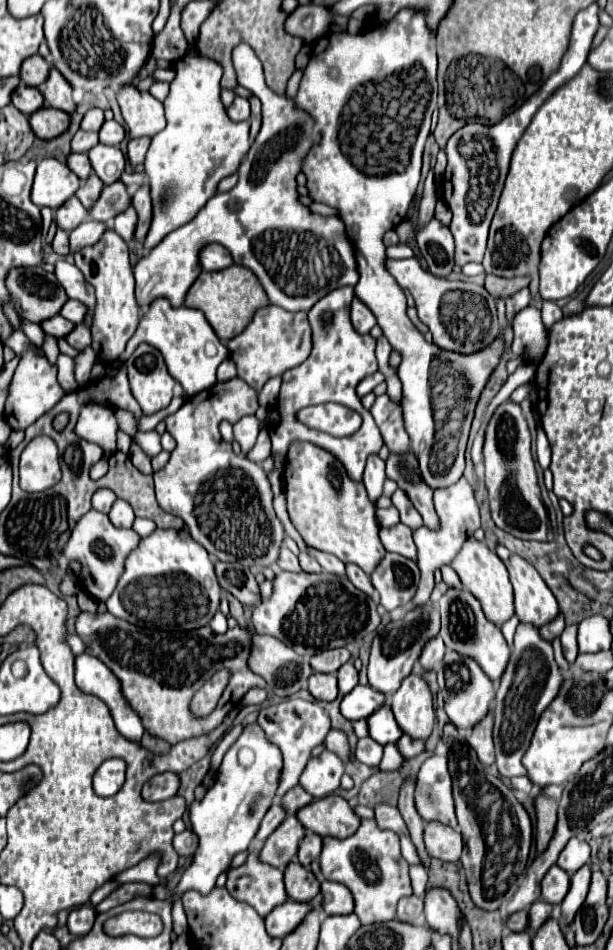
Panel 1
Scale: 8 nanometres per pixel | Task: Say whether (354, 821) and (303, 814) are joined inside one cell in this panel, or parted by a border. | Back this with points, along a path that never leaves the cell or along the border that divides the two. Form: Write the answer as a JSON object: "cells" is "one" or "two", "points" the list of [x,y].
{"cells":"one","points":[[344,817]]}

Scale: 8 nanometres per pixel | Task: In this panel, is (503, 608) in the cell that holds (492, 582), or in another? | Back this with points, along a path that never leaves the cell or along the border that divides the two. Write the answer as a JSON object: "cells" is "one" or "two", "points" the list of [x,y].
{"cells":"one","points":[[497,595]]}

